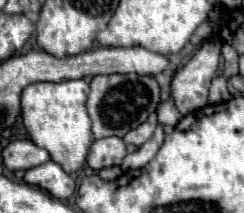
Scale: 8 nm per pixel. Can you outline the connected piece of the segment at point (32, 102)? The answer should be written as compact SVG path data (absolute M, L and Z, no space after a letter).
M84 78L78 80L64 80L64 82L36 82L24 88L22 92L22 122L36 146L44 148L50 152L50 158L60 164L68 174L80 170L86 162L86 154L92 144L92 132L90 132L90 118L86 114L86 96L88 96L88 82Z

